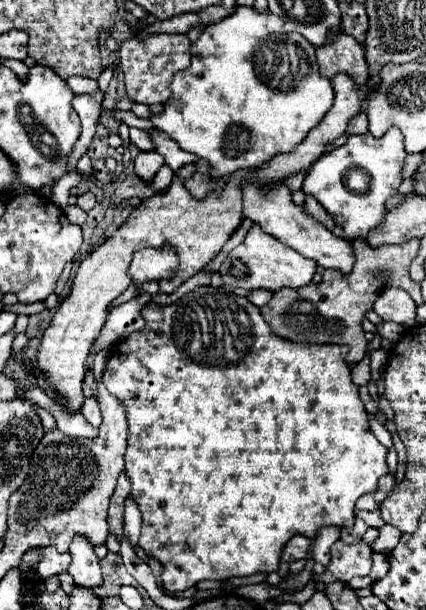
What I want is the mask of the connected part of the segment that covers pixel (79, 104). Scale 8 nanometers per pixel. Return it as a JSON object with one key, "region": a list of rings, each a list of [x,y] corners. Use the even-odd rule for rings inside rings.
{"region":[[[94,91],[90,95],[76,95],[74,97],[74,109],[76,109],[76,113],[78,113],[80,121],[82,121],[82,135],[80,135],[78,143],[74,145],[74,151],[70,155],[70,161],[68,161],[70,171],[78,163],[80,155],[84,151],[88,151],[88,147],[90,147],[90,139],[96,133],[96,123],[98,123],[100,111],[102,111],[102,99],[104,99],[102,91]]]}

